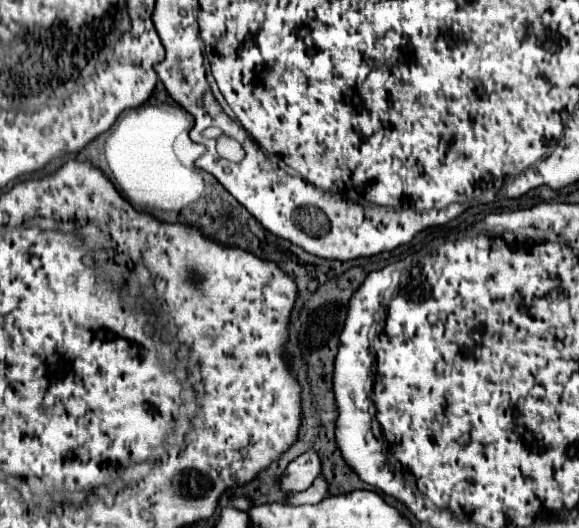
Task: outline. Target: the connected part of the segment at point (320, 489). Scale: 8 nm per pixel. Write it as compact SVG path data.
M318 476L308 490L298 492L296 496L292 496L290 502L292 504L318 504L326 496L330 496L330 484L328 484L328 480L324 476Z

